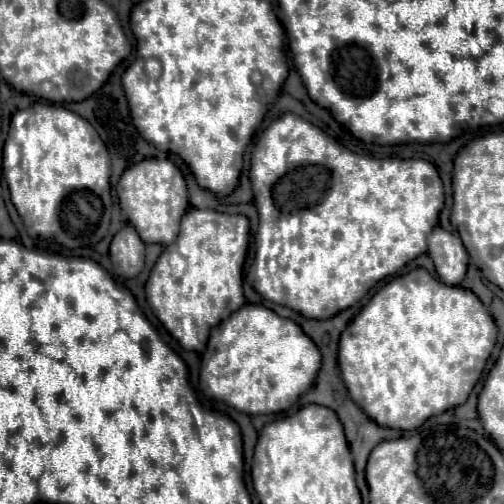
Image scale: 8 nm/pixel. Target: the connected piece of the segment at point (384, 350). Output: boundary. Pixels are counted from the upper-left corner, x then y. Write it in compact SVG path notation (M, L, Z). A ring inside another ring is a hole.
M419 267L391 279L379 289L367 309L347 325L339 339L339 371L351 399L375 423L391 429L417 429L429 417L463 405L479 381L495 347L497 327L493 317L471 289L443 285L427 269Z

